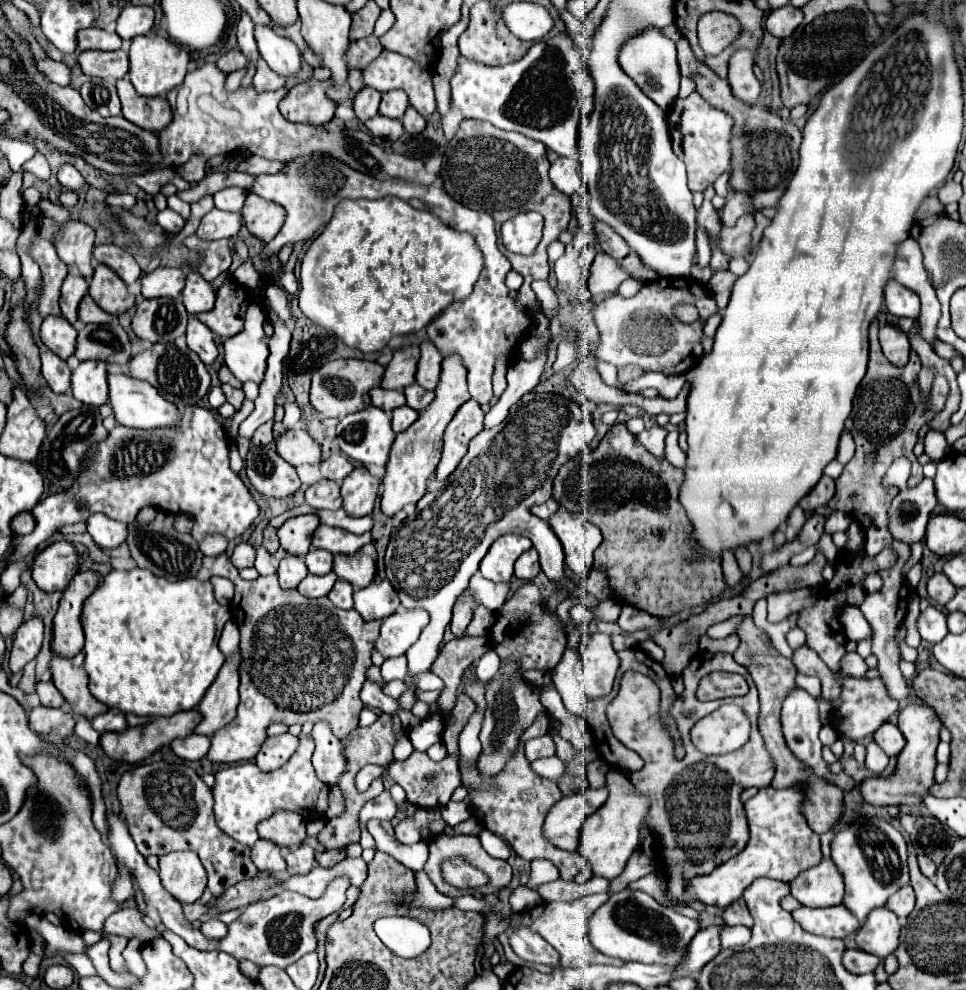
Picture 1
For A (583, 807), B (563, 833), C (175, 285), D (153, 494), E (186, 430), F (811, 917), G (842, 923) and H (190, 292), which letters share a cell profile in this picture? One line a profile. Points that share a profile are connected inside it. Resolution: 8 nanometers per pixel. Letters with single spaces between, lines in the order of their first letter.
A B
C
D E
F G
H

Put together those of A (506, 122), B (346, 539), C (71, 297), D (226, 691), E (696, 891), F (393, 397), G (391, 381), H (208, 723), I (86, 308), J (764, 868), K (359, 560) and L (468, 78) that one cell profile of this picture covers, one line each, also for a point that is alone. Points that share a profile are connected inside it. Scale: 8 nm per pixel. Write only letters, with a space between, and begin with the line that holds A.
A L
B
C
D H
E J
F
G
I
K

